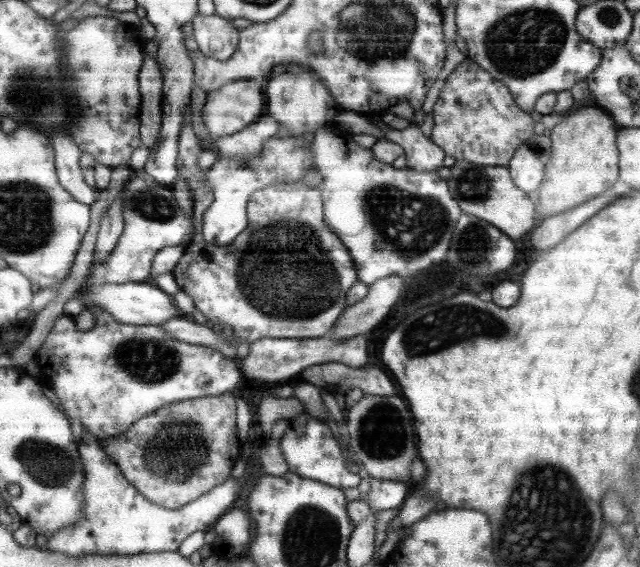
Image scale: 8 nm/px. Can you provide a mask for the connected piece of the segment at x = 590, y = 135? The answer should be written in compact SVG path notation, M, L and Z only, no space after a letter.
M595 104L581 106L551 129L552 157L538 193L533 194L539 221L574 209L614 186L618 181L617 135L614 118Z

